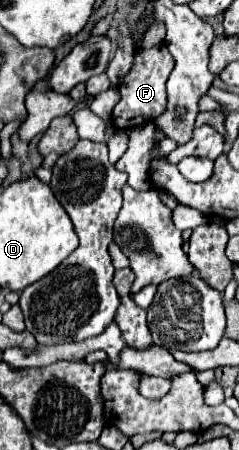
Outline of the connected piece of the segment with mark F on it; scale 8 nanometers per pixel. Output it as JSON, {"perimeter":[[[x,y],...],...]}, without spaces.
{"perimeter":[[[158,44],[148,50],[136,50],[132,68],[118,86],[122,98],[112,112],[114,128],[130,130],[134,126],[152,122],[154,116],[162,114],[162,108],[166,108],[166,80],[172,68],[174,68],[174,58],[170,56],[170,50],[166,48],[166,44]]]}

